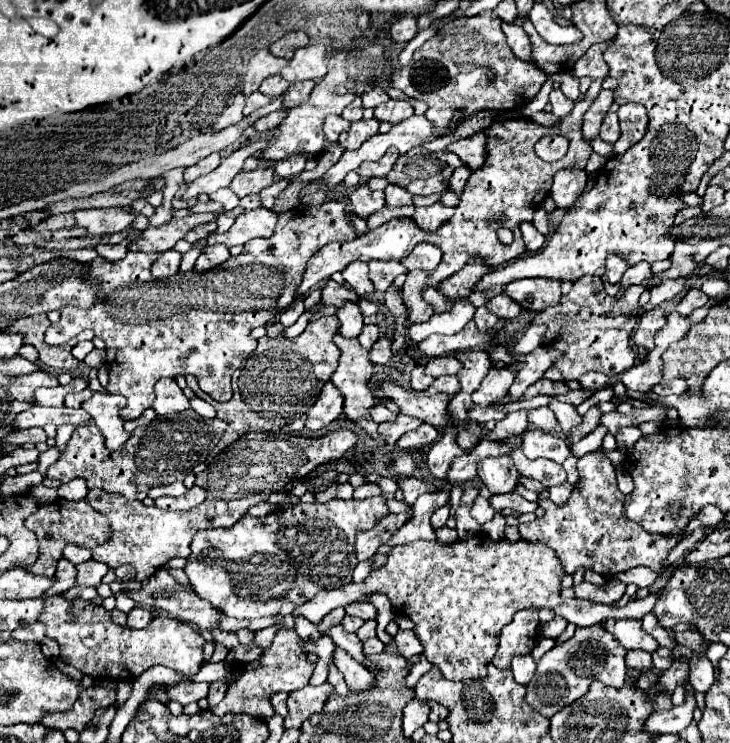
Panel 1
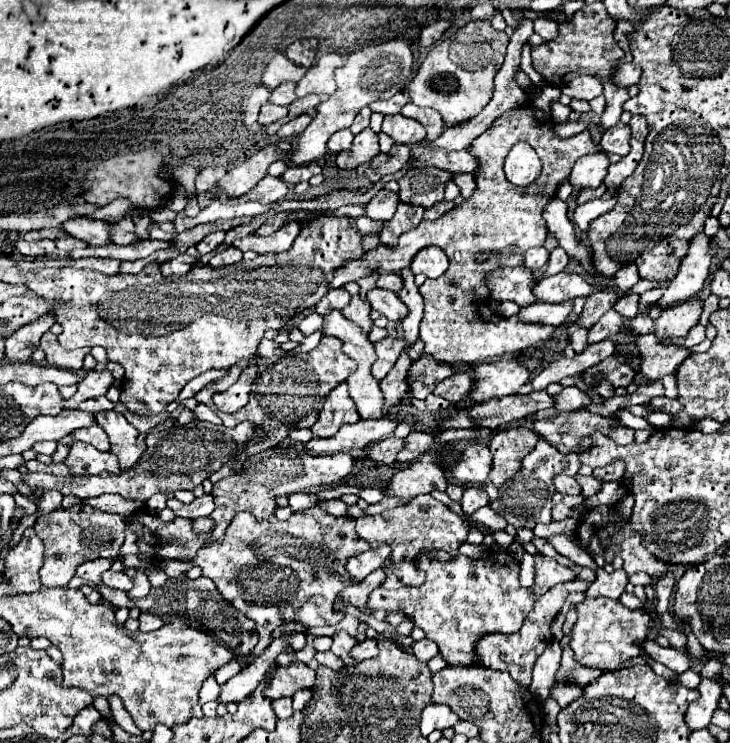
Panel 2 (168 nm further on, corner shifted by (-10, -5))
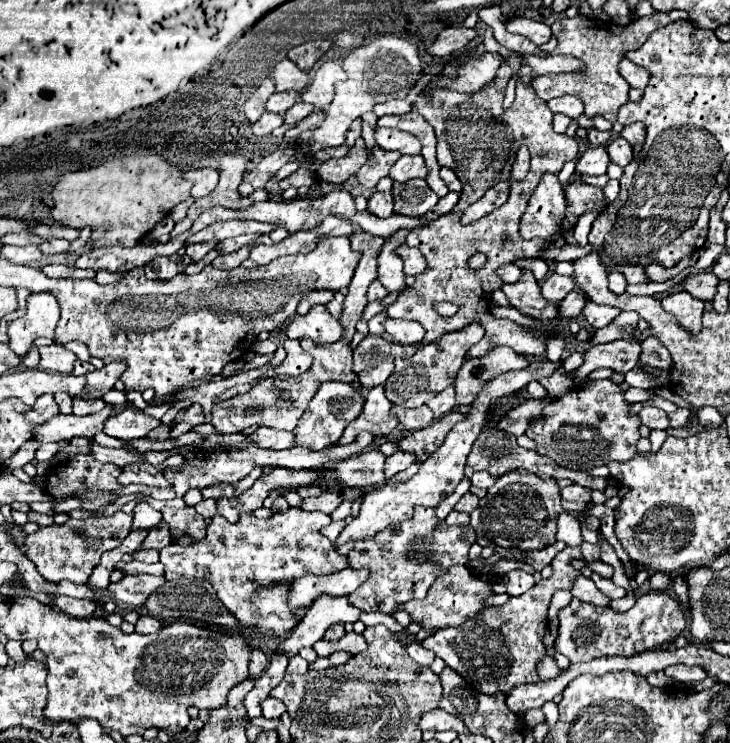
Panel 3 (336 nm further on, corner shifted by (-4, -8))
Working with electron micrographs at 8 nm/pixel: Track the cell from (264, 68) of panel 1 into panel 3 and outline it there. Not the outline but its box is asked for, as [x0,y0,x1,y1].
[272,59,310,93]

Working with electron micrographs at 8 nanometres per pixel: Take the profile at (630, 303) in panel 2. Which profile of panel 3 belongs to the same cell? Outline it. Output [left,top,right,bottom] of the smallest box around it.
[582,301,620,329]

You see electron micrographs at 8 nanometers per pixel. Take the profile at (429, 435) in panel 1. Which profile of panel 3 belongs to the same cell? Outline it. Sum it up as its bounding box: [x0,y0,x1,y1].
[384,451,414,479]

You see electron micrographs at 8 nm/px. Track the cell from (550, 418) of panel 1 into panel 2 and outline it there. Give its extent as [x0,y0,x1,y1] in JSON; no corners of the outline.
[534,408,634,452]

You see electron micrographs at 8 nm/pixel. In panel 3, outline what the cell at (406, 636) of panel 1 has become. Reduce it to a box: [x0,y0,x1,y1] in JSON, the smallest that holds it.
[406,641,436,665]

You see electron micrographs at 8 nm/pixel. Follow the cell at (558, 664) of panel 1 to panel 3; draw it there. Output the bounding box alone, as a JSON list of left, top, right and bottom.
[554,591,686,663]

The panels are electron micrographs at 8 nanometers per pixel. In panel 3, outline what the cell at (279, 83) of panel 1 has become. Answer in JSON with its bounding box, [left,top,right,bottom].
[266,91,298,115]

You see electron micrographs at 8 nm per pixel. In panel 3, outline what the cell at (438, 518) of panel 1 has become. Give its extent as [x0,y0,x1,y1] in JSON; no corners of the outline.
[348,507,476,613]

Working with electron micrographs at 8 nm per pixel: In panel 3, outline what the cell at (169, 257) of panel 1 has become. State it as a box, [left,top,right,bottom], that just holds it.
[144,255,188,281]

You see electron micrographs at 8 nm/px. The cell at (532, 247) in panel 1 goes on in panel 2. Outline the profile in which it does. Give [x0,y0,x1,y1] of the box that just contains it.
[524,248,548,270]

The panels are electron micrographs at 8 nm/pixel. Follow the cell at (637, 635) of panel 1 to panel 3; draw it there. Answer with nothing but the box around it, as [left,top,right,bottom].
[666,665,706,683]

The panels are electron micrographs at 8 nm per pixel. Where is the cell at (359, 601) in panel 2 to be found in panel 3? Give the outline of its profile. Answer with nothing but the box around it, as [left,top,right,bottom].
[280,595,360,657]

